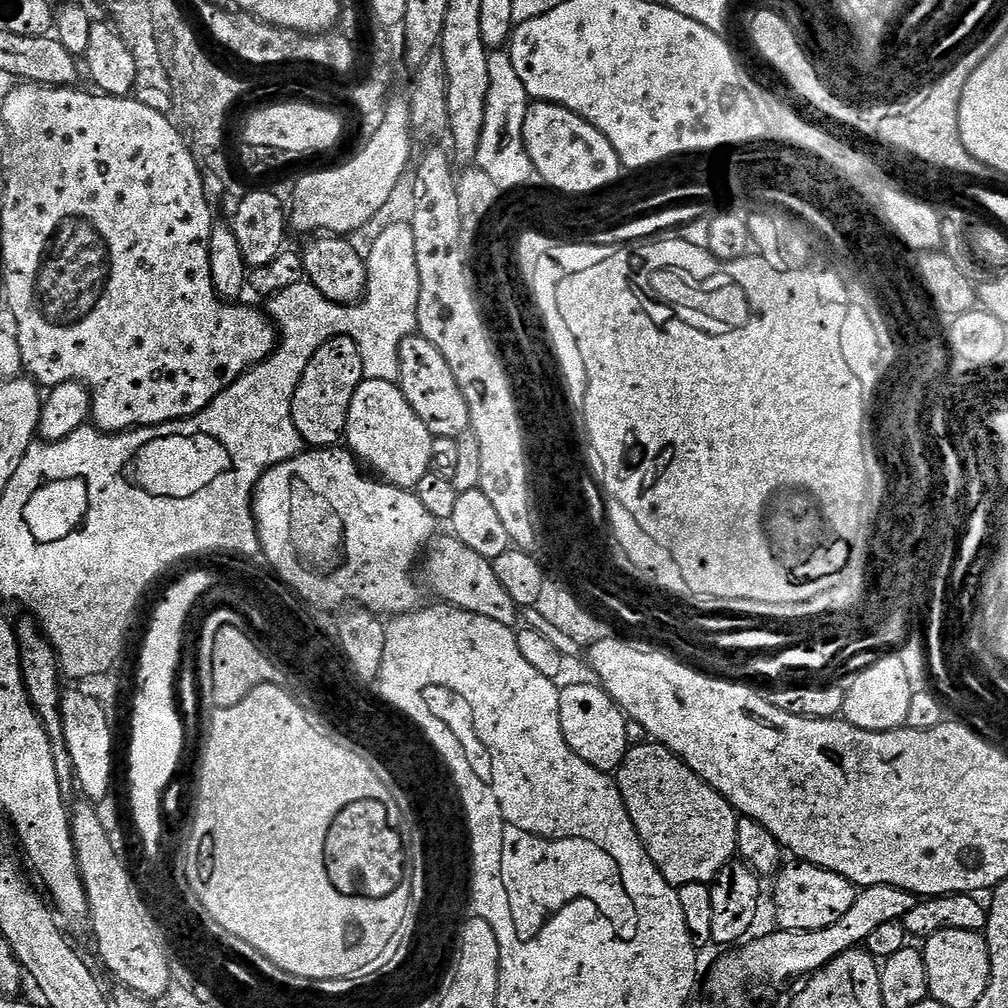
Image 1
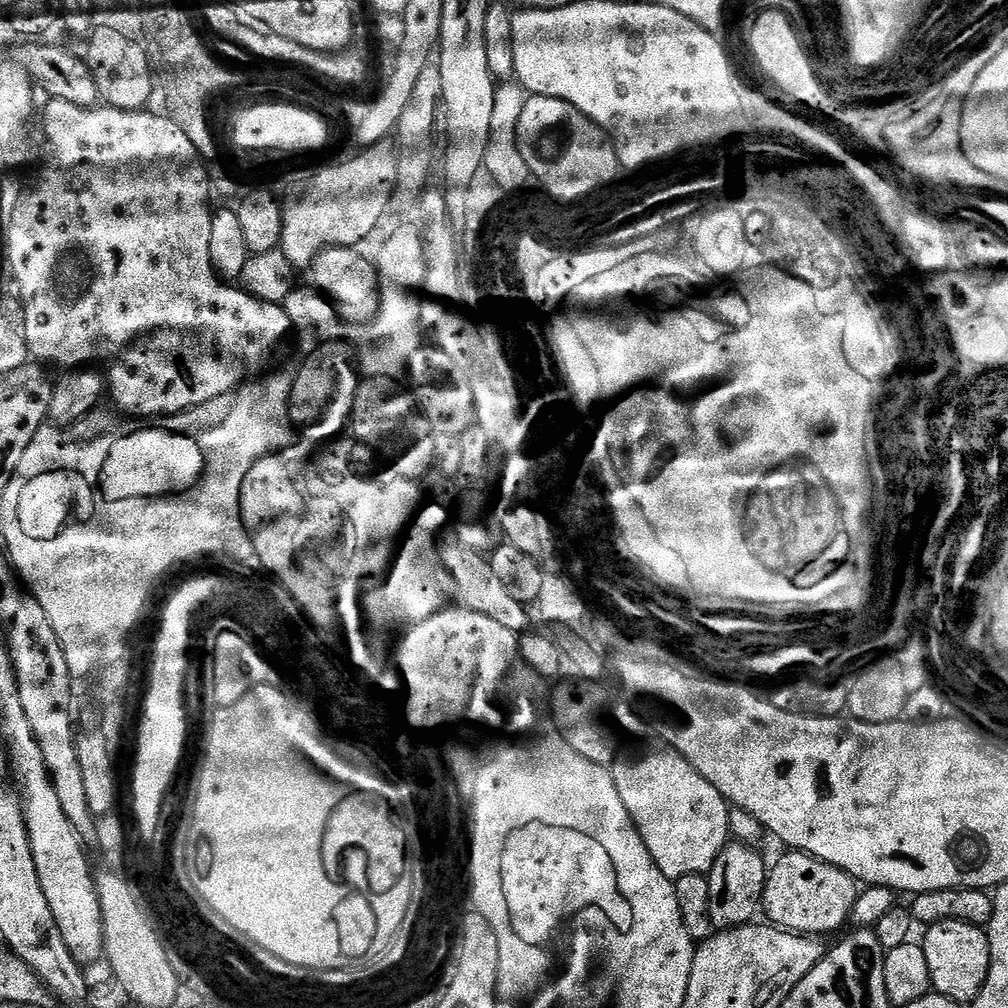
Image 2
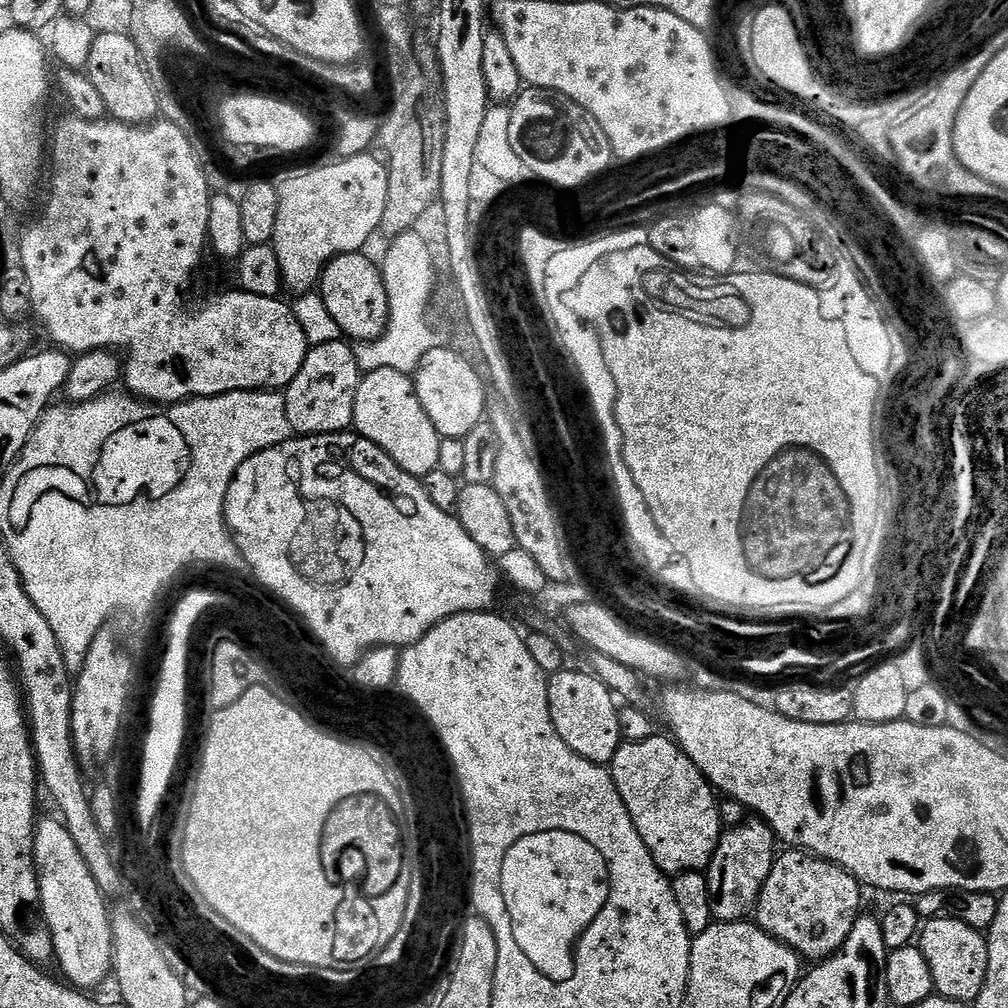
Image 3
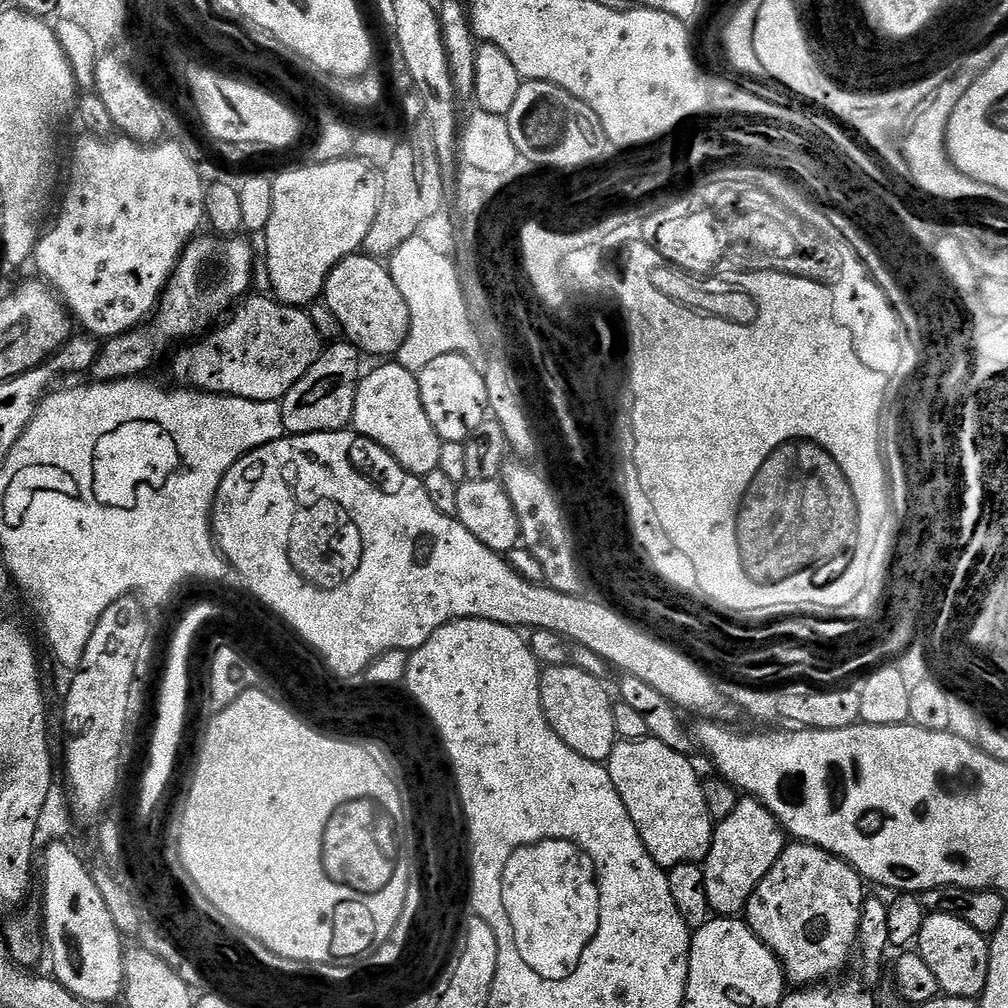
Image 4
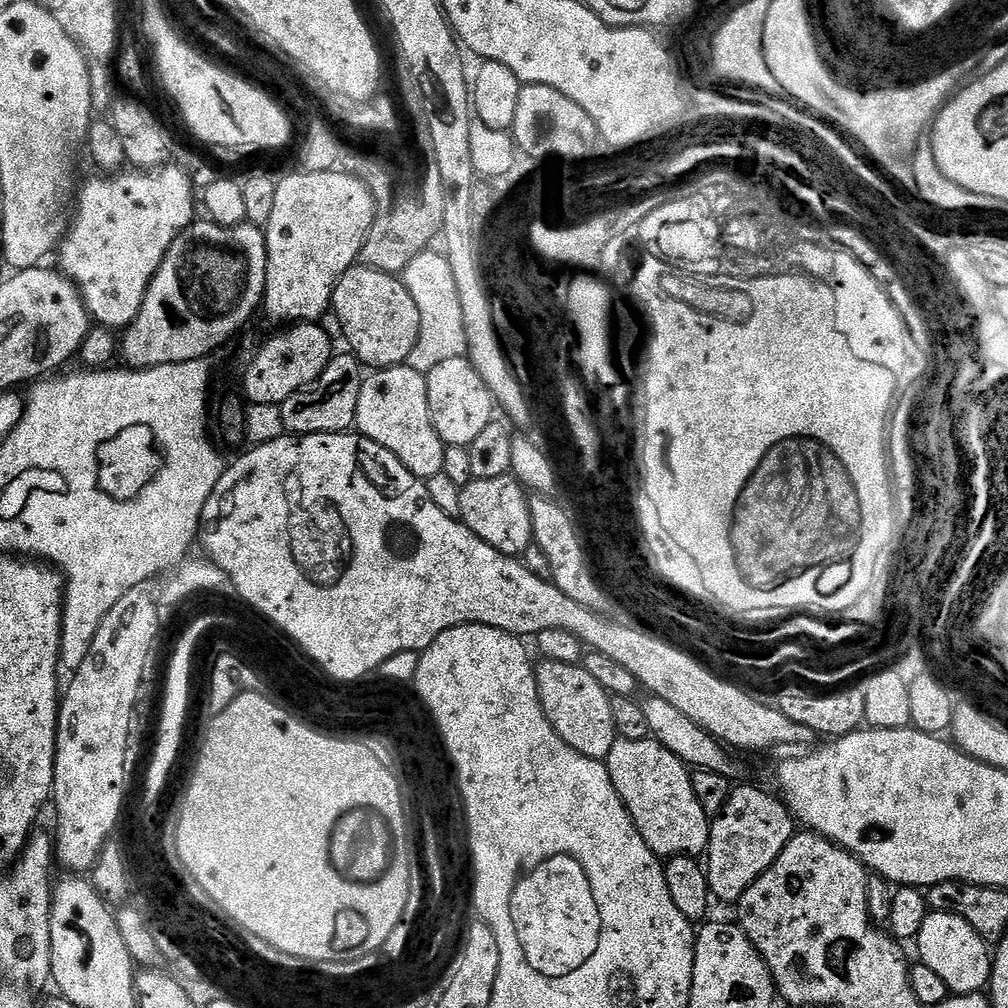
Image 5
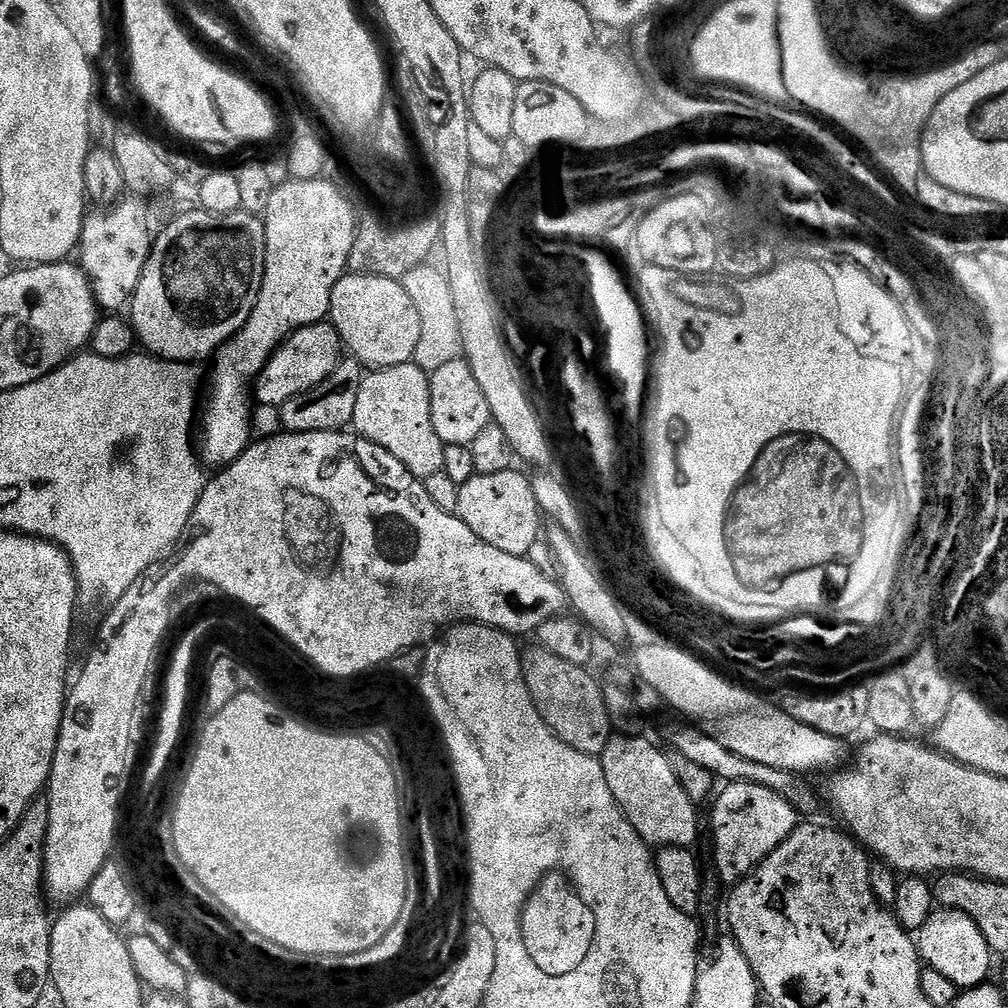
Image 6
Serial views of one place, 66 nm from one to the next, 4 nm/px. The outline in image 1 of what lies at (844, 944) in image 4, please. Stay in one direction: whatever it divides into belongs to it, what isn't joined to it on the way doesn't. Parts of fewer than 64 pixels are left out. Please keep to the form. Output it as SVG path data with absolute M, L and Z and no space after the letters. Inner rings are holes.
M788 862L781 867L775 877L776 883L776 920L784 930L822 930L856 901L857 885L851 884L842 874L820 868L816 864Z

